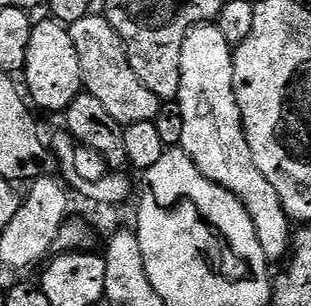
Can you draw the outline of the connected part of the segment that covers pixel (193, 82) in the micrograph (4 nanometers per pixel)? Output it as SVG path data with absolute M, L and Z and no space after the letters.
M204 24L188 34L181 58L181 88L178 103L183 107L182 149L208 177L234 191L251 214L268 259L286 259L293 242L293 222L287 217L277 188L255 163L243 126L243 112L235 95L233 43L218 25Z

